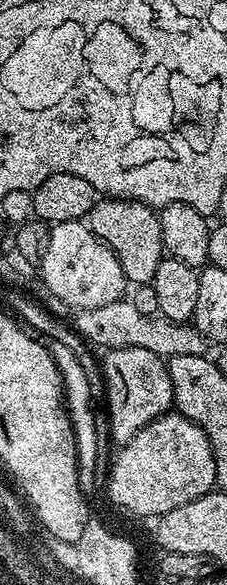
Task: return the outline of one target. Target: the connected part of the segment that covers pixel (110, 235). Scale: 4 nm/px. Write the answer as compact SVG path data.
M98 198L89 211L87 222L90 229L119 257L123 273L130 284L152 283L155 269L166 258L163 233L159 229L158 212L146 203L134 199Z

